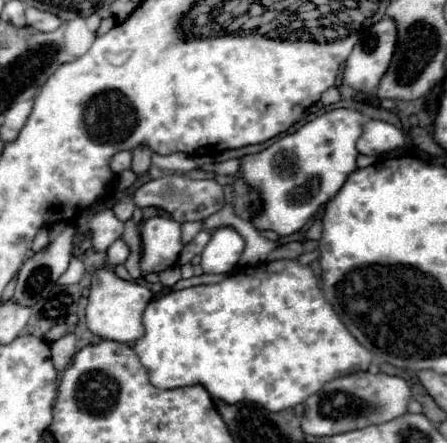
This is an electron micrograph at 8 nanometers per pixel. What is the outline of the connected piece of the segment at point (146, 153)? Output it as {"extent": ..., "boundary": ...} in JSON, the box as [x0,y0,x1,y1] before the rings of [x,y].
{"extent":[131,146,151,176],"boundary":[[[137,146],[137,148],[133,148],[131,156],[133,156],[131,170],[133,170],[137,176],[145,174],[145,172],[149,170],[149,166],[151,166],[151,150],[149,150],[147,146]]]}

